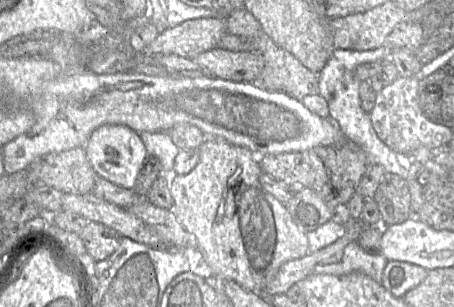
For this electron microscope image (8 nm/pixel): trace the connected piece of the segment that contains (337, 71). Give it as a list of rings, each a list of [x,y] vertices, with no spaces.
[[[385,45],[367,51],[335,49],[326,65],[319,72],[318,94],[327,101],[330,118],[338,126],[346,139],[362,149],[369,165],[374,163],[374,160],[392,161],[392,163],[395,163],[395,161],[400,162],[397,154],[376,134],[372,126],[370,114],[362,109],[359,96],[360,81],[355,79],[354,72],[361,64],[389,58],[389,53],[390,48]]]

